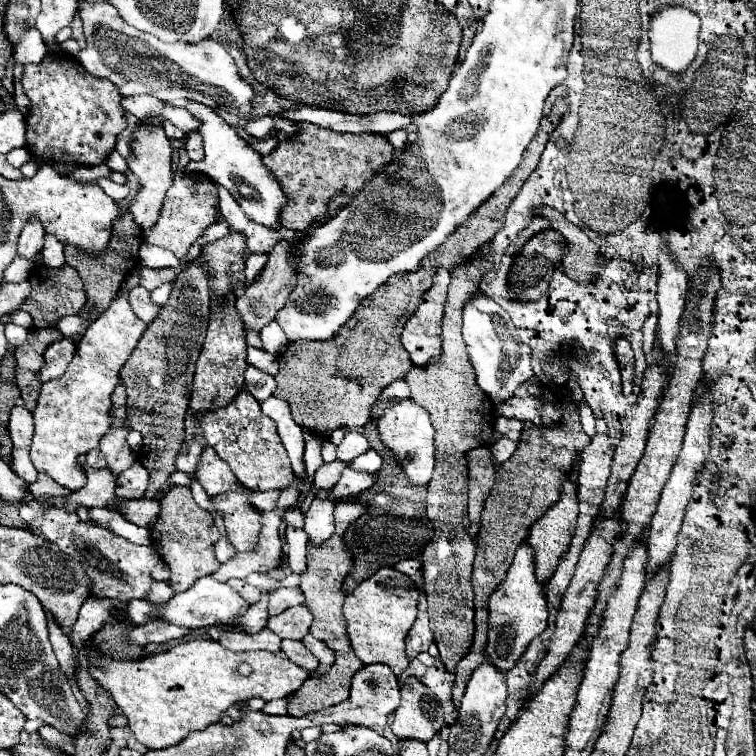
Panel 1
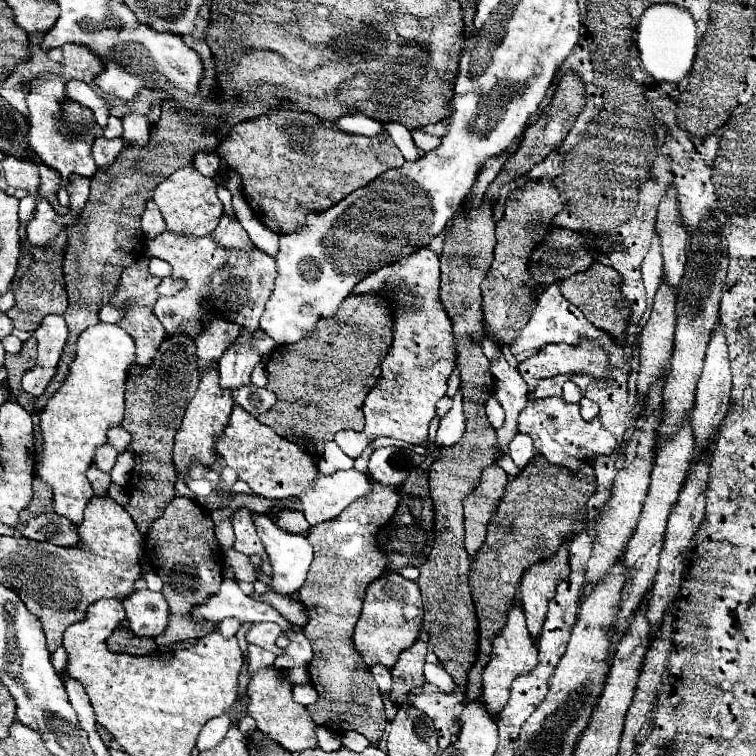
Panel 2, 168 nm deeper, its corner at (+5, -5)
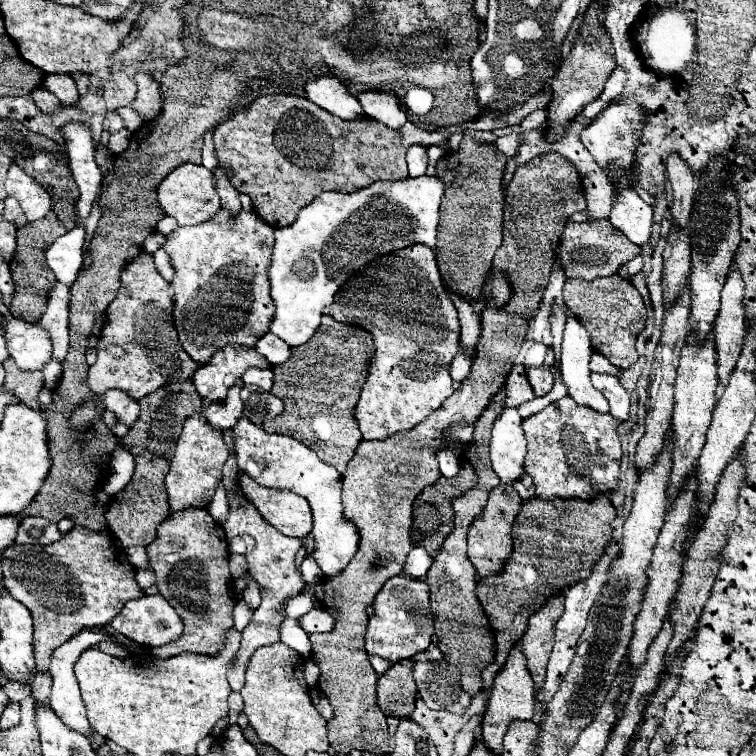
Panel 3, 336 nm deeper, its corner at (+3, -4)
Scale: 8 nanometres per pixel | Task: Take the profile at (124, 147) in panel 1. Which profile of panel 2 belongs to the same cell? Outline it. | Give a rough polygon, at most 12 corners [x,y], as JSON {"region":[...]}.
{"region":[[108,119],[104,129],[106,139],[122,137],[122,121]]}

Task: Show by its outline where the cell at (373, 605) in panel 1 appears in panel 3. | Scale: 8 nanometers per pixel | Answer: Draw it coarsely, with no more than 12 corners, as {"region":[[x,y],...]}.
{"region":[[392,576],[374,598],[366,652],[398,662],[434,634],[424,580]]}

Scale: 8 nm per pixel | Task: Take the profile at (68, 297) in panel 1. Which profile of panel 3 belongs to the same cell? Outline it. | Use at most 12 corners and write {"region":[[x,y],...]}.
{"region":[[54,212],[18,228],[14,318],[36,322],[58,282],[46,250],[66,228]]}

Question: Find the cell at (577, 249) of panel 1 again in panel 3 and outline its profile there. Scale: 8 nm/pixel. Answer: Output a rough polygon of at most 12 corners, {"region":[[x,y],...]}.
{"region":[[566,280],[564,304],[618,368],[646,306],[630,280]]}

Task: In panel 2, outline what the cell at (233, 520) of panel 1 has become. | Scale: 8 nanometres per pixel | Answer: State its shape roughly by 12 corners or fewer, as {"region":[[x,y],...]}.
{"region":[[234,549],[224,553],[224,563],[234,569],[236,581],[256,581],[250,559]]}

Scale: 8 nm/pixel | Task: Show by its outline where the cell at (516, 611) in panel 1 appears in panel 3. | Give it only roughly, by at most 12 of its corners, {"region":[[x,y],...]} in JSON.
{"region":[[516,644],[494,678],[482,736],[500,754],[516,718],[534,712],[534,682]]}

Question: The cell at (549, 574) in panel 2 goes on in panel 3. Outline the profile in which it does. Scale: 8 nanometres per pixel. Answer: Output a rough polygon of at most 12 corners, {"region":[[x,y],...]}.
{"region":[[564,594],[546,600],[528,618],[520,640],[534,688],[546,676],[554,624],[564,610]]}

